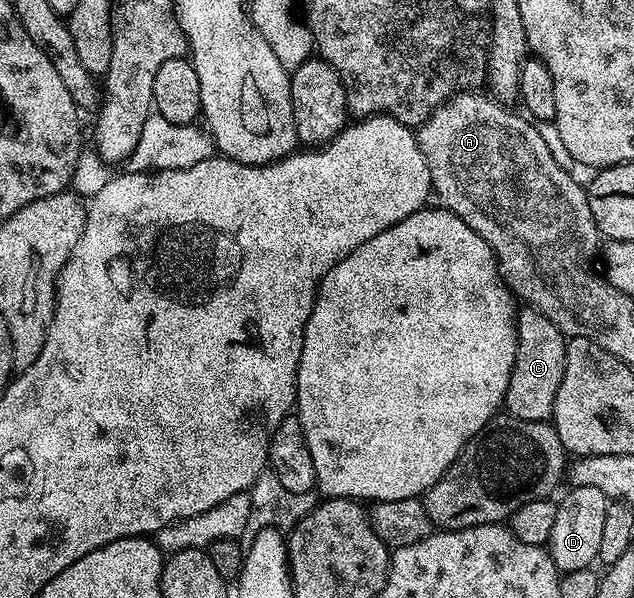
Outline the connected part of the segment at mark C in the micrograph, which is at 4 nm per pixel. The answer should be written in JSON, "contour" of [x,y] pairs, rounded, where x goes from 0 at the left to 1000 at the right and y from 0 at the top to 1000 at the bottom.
{"contour":[[[822,513],[814,518],[812,528],[815,585],[793,684],[801,696],[812,701],[866,704],[875,687],[875,661],[882,661],[882,640],[888,640],[894,565],[850,517]]]}

